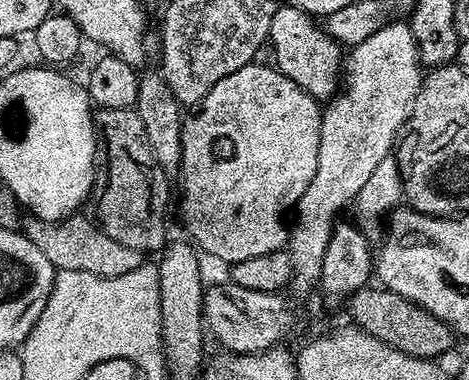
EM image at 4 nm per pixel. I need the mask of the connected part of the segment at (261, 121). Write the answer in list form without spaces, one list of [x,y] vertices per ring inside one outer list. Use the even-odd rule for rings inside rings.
[[[252,62],[236,70],[228,77],[221,79],[196,104],[190,114],[184,115],[183,129],[181,130],[181,181],[183,180],[183,224],[187,227],[186,235],[193,241],[194,247],[200,253],[208,252],[215,260],[224,260],[227,266],[237,262],[245,262],[245,258],[258,258],[261,254],[280,251],[286,245],[289,235],[289,224],[283,215],[290,213],[301,196],[305,194],[305,186],[313,182],[313,173],[317,170],[317,150],[321,138],[320,101],[310,96],[297,82],[290,80],[278,68],[270,63],[259,64]]]

